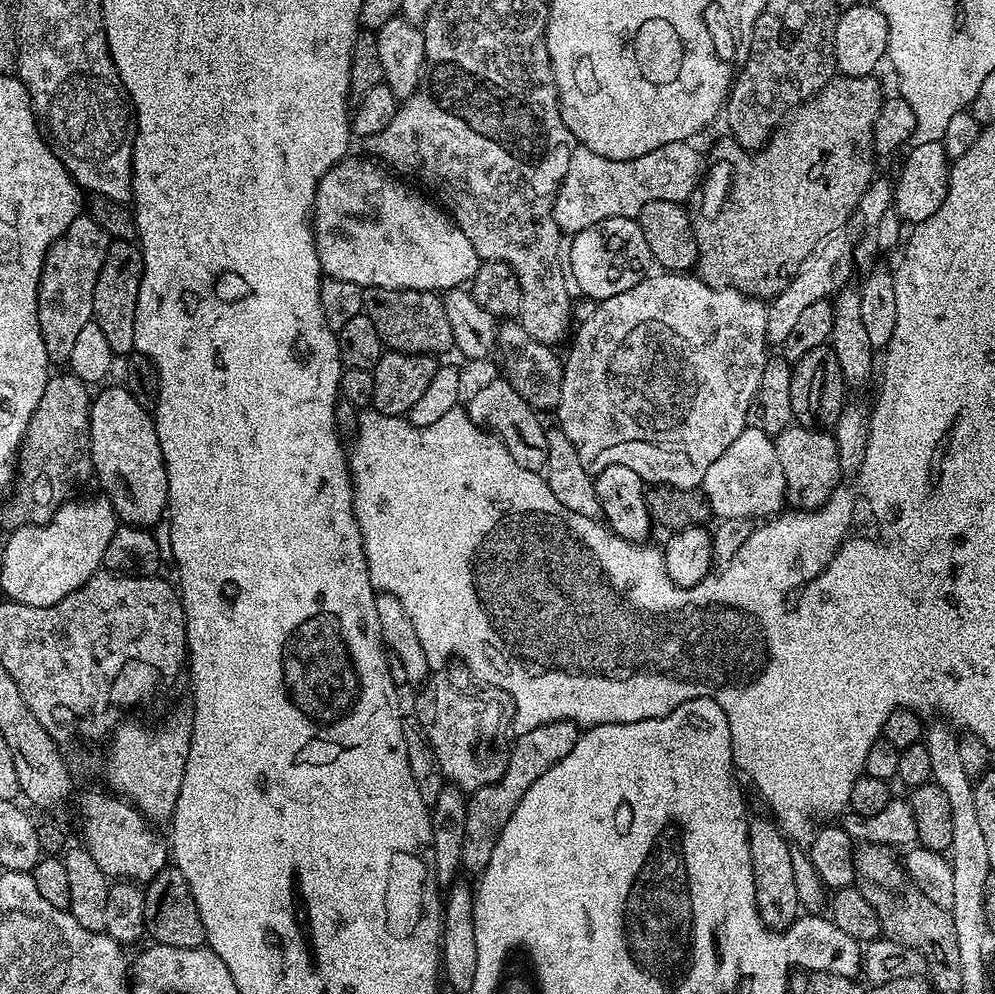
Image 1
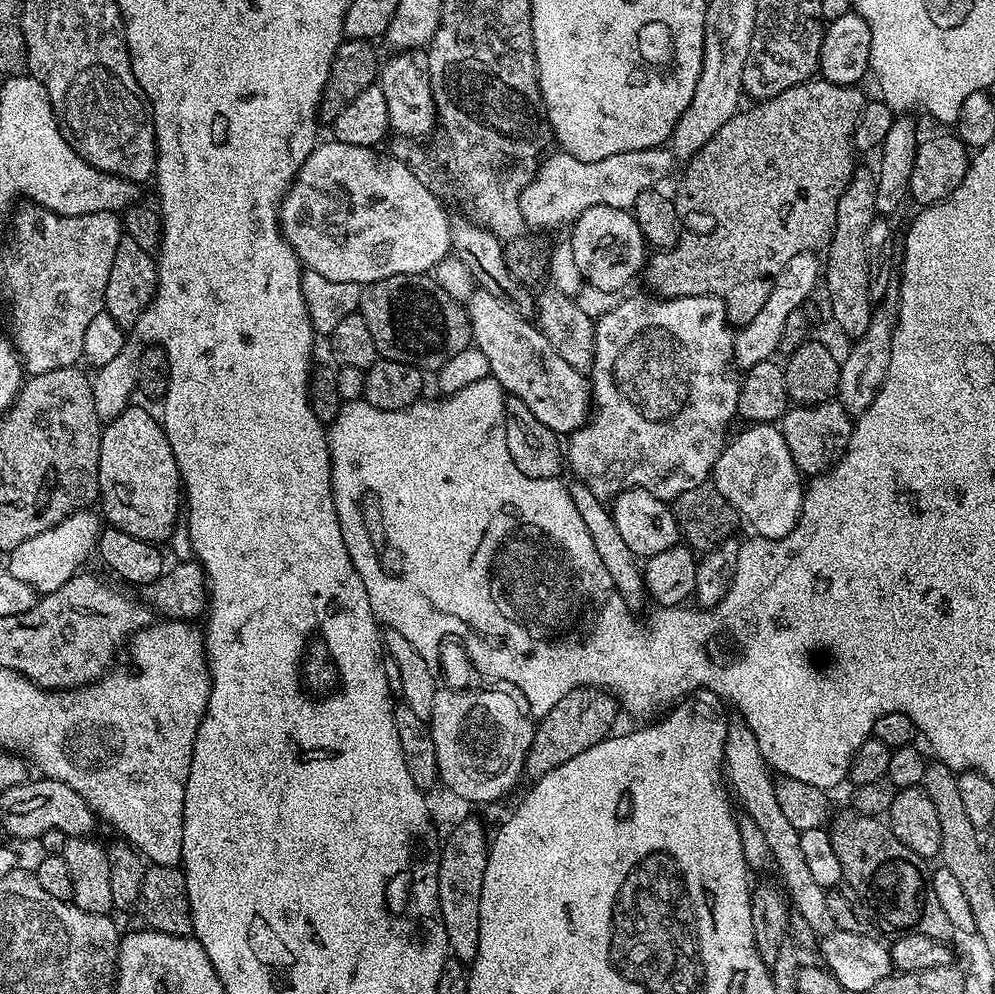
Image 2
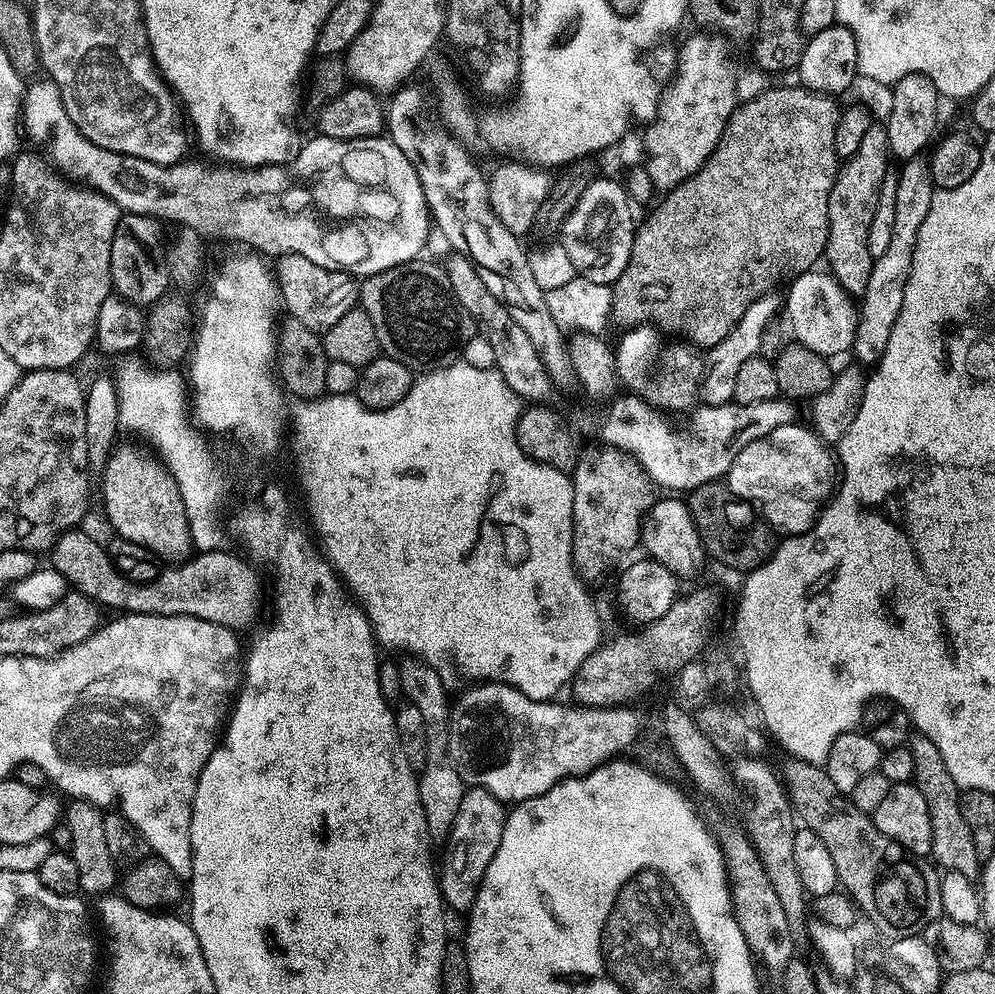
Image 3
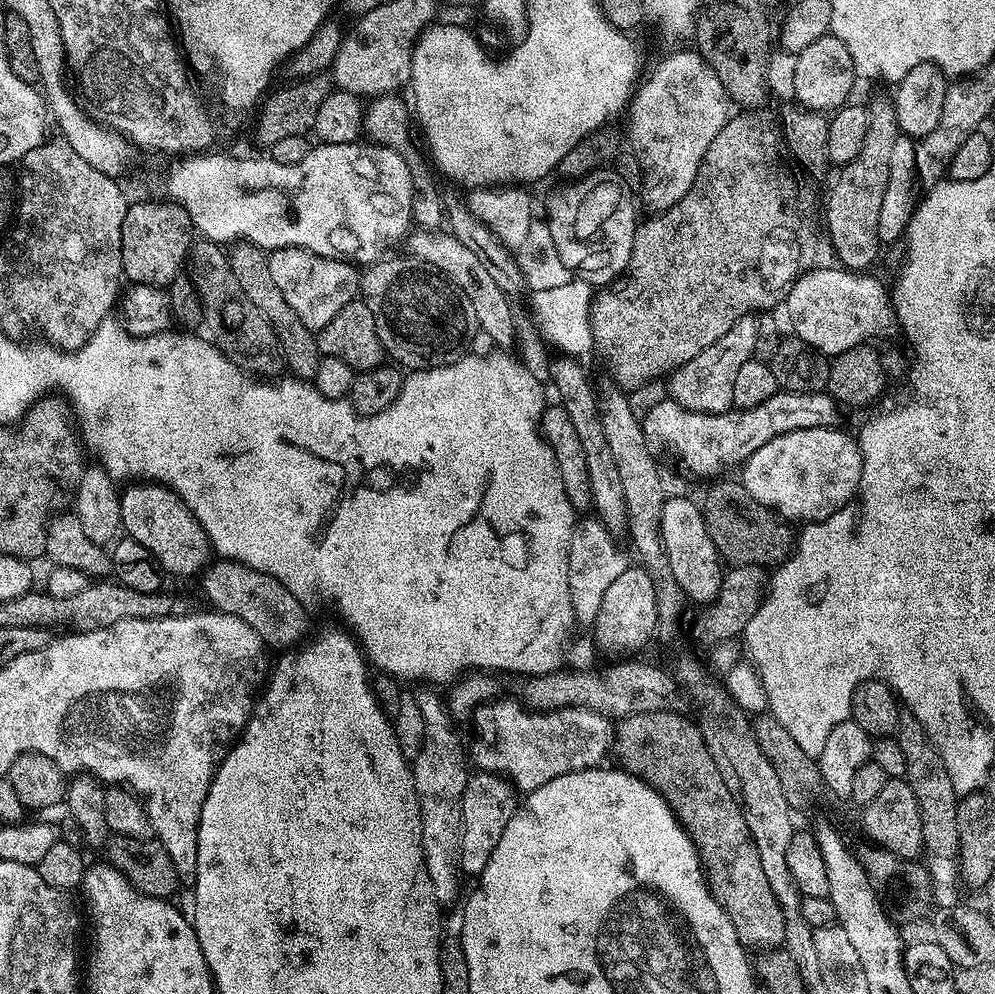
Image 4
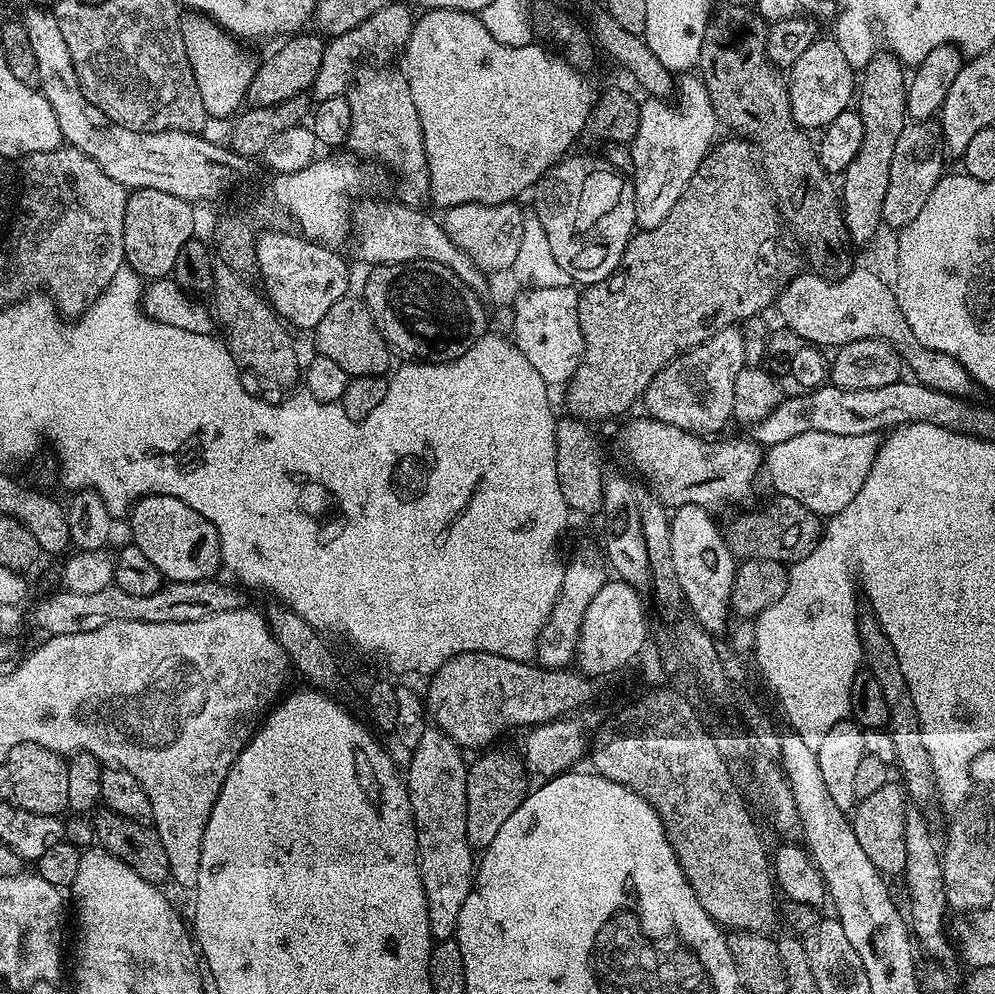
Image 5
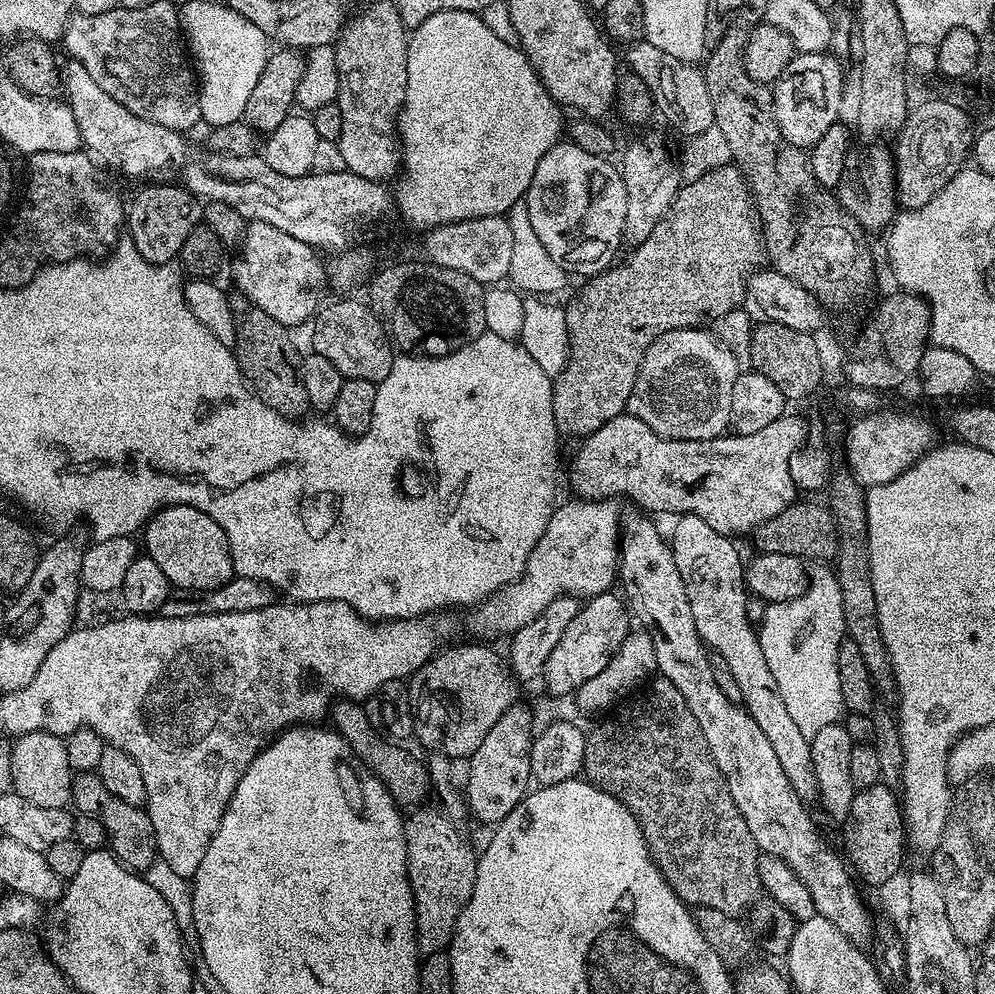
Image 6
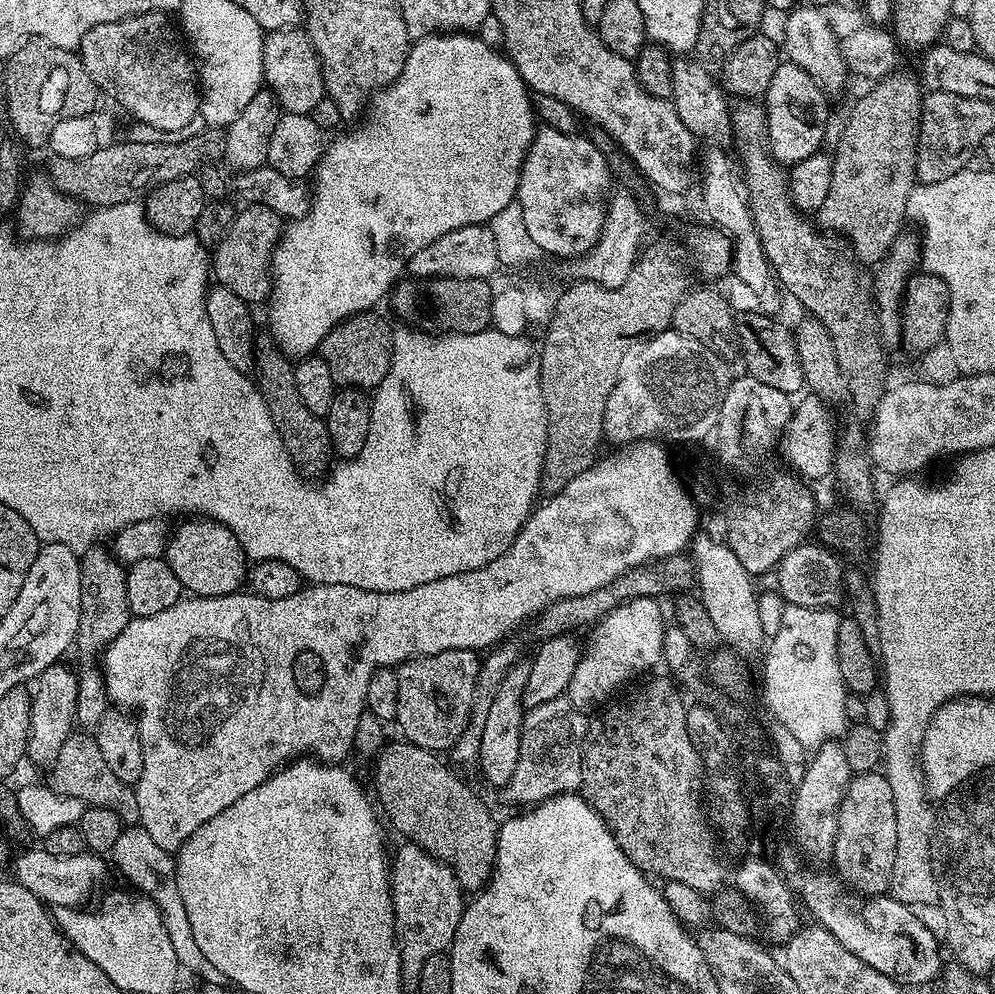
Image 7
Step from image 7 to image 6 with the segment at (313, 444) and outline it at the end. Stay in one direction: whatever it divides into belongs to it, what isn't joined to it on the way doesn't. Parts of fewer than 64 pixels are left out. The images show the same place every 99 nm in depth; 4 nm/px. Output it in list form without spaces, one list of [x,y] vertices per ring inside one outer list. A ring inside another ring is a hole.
[[[233,295],[231,302],[232,313],[236,315],[234,351],[245,381],[262,403],[270,406],[270,410],[289,418],[307,417],[310,405],[300,373],[302,352],[296,349],[296,344],[292,341],[293,333],[274,318],[270,318],[266,310],[260,310],[246,297]]]

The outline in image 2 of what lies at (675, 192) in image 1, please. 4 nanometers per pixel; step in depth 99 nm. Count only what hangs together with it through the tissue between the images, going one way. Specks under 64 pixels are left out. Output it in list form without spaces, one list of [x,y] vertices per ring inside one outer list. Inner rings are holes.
[[[664,146],[614,154],[598,162],[582,162],[563,150],[553,151],[540,165],[536,177],[526,186],[526,190],[522,190],[522,218],[529,229],[556,228],[559,224],[575,224],[579,216],[590,210],[590,206],[614,206],[630,210],[638,194],[660,186],[671,174],[672,162],[673,153]]]

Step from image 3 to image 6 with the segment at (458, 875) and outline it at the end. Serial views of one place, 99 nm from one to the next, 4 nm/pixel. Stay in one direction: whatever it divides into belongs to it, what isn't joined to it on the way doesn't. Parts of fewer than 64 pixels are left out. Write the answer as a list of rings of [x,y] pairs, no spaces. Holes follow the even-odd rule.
[[[515,702],[491,726],[482,744],[467,757],[468,792],[466,808],[484,824],[501,824],[522,802],[530,791],[534,777],[531,774],[531,746],[534,739],[532,730],[532,712],[523,702]],[[528,783],[530,785],[528,785]]]

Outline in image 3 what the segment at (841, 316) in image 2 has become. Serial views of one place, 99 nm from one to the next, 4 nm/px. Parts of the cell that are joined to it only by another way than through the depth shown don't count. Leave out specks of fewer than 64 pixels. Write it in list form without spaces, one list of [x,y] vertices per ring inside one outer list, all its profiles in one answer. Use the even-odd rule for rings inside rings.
[[[873,122],[862,137],[858,150],[841,163],[836,181],[830,190],[828,207],[828,246],[826,249],[827,271],[840,284],[841,290],[852,298],[864,295],[872,270],[872,255],[866,246],[870,234],[870,222],[874,222],[874,210],[878,210],[878,194],[882,182],[890,174],[890,153],[887,130],[880,122]]]

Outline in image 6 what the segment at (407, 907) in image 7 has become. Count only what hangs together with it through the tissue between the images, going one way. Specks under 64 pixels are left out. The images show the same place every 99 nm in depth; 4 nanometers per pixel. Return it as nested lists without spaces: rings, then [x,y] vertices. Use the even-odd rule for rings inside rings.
[[[444,754],[430,756],[426,760],[426,767],[434,796],[436,792],[440,801],[413,807],[404,822],[408,877],[416,907],[416,944],[424,954],[438,952],[451,945],[458,918],[466,902],[470,902],[470,894],[474,890],[478,859],[477,853],[472,853],[472,844],[464,833],[465,797],[452,789],[453,761]]]

